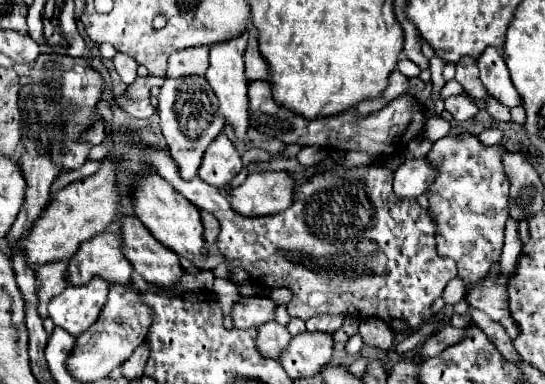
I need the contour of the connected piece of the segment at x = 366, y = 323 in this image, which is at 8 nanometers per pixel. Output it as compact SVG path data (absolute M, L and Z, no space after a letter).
M376 318L362 319L359 325L359 333L364 344L382 350L390 349L393 344L393 331L383 321Z

